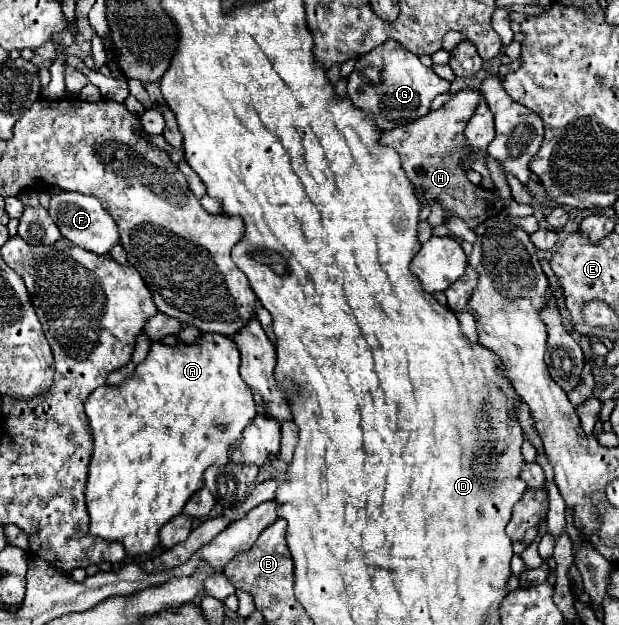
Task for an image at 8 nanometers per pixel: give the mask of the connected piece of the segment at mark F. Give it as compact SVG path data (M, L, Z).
M60 191L60 193L52 195L48 213L50 213L52 221L58 225L62 237L66 237L68 241L72 241L74 245L78 245L86 251L106 255L112 249L112 245L118 243L118 229L116 229L114 219L110 219L108 211L104 211L102 205L98 203L98 199L94 199L90 195L82 195L82 193L74 193L74 191Z

